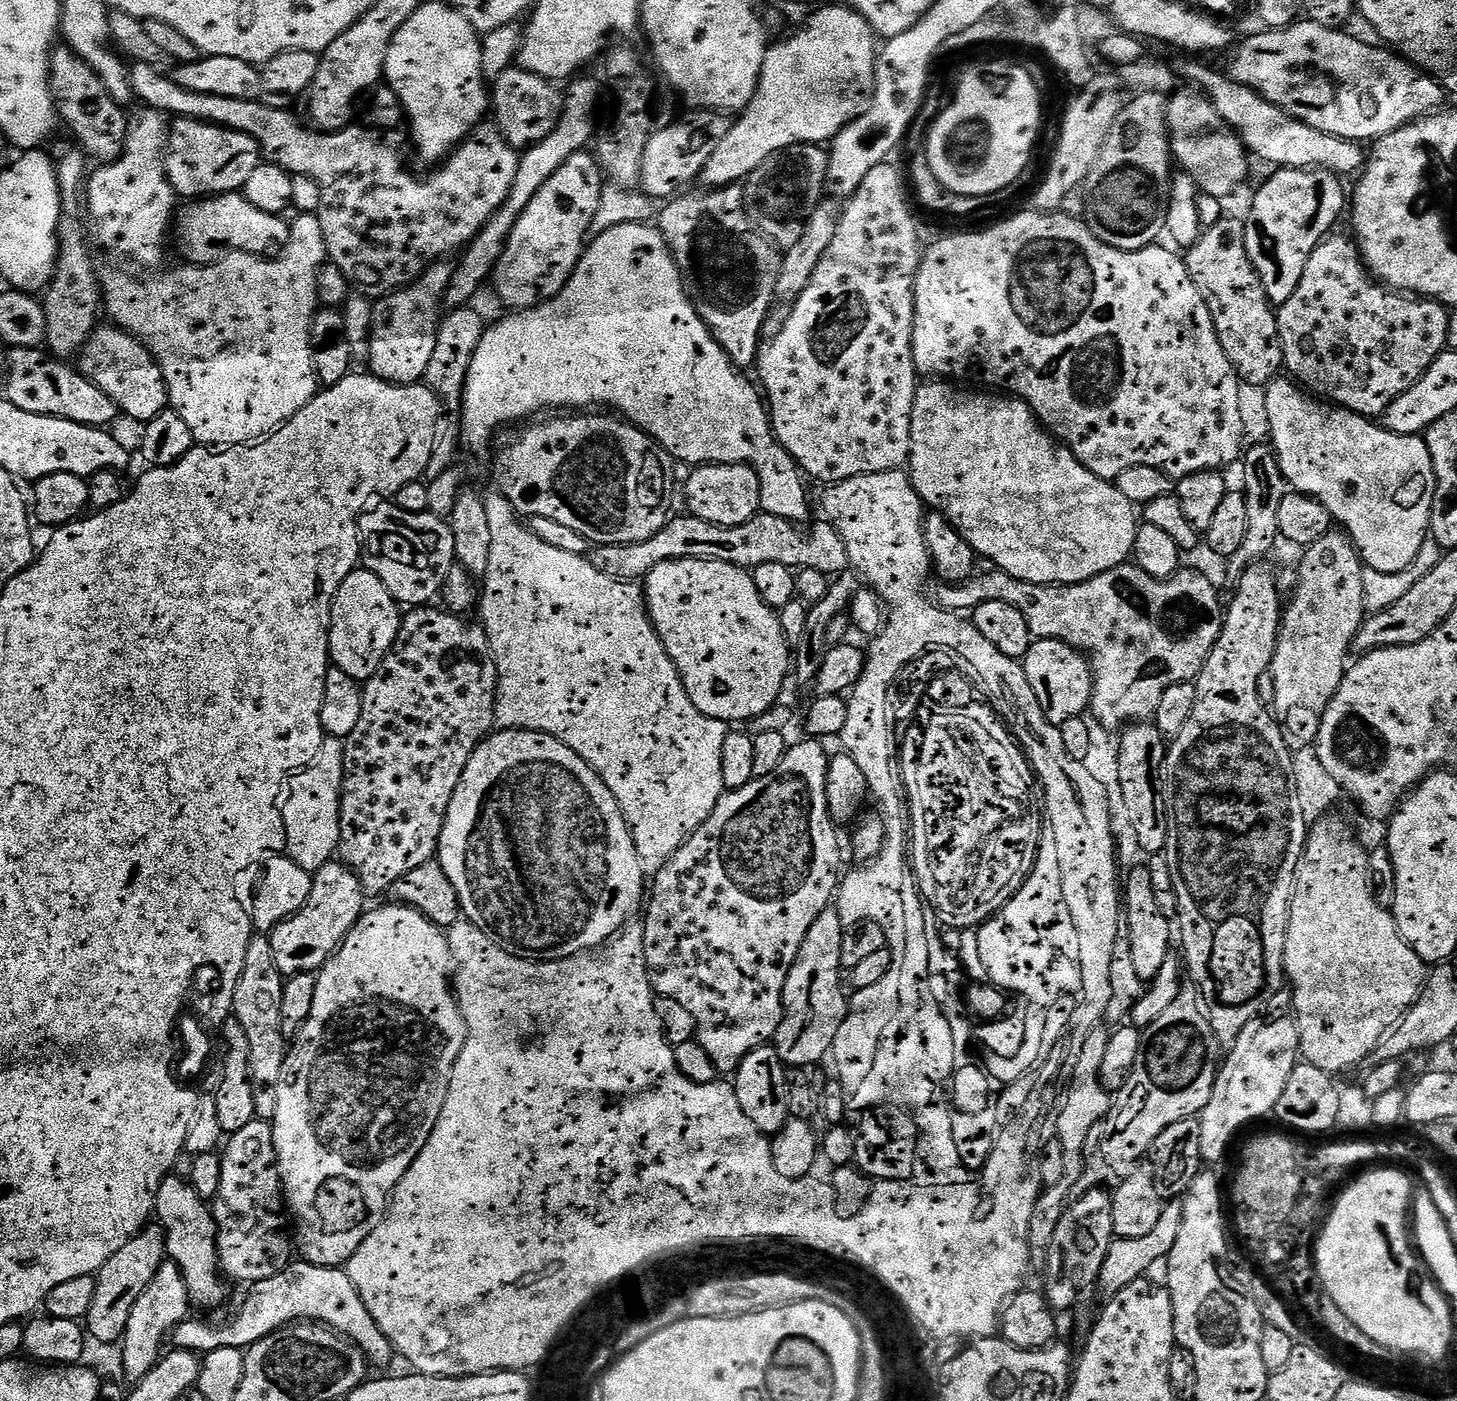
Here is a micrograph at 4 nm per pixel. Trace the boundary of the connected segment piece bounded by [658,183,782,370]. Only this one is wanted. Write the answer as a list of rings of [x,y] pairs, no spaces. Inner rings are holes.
[[[739,183],[709,191],[707,194],[700,192],[694,193],[693,196],[680,194],[669,199],[665,203],[668,205],[659,209],[658,227],[664,235],[664,241],[668,243],[672,257],[676,259],[676,265],[681,273],[688,275],[687,287],[695,303],[702,306],[704,321],[712,331],[712,336],[723,346],[724,352],[732,359],[737,369],[748,370],[751,364],[753,367],[757,363],[762,343],[760,335],[764,332],[764,323],[768,320],[772,300],[777,299],[776,287],[782,252],[752,223],[748,204],[744,201],[744,190]]]

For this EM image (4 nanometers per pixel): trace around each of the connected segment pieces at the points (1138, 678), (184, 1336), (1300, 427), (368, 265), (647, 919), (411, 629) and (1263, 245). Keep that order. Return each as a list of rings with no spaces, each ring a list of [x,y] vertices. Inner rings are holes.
[[[1125,562],[1081,584],[1031,584],[1030,582],[1019,580],[999,570],[991,571],[992,572],[981,571],[964,584],[951,585],[941,583],[939,585],[940,589],[938,589],[936,593],[934,592],[936,603],[939,604],[941,608],[947,608],[949,610],[964,610],[960,608],[971,610],[977,608],[982,602],[1010,602],[1010,606],[1018,606],[1018,610],[1022,610],[1022,614],[1030,626],[1033,637],[1041,640],[1061,640],[1069,644],[1072,648],[1077,648],[1080,652],[1087,654],[1090,657],[1090,663],[1094,673],[1092,702],[1090,705],[1091,715],[1096,715],[1106,727],[1116,728],[1115,730],[1123,729],[1133,722],[1151,721],[1156,715],[1158,705],[1162,703],[1162,694],[1166,694],[1166,690],[1170,690],[1170,686],[1195,681],[1197,677],[1199,677],[1201,670],[1204,669],[1208,655],[1214,650],[1214,646],[1220,637],[1220,631],[1224,629],[1224,617],[1226,615],[1225,605],[1223,603],[1220,605],[1220,596],[1216,593],[1216,588],[1212,585],[1211,578],[1203,576],[1200,572],[1186,572],[1186,570],[1180,570],[1171,579],[1160,579],[1158,577],[1152,577],[1146,570],[1137,567],[1135,563]]]
[[[300,1258],[286,1266],[274,1278],[266,1278],[262,1282],[251,1285],[248,1292],[240,1300],[240,1305],[229,1314],[225,1320],[194,1320],[187,1318],[170,1335],[173,1349],[182,1352],[203,1354],[210,1350],[222,1350],[222,1346],[230,1346],[247,1350],[257,1344],[262,1338],[287,1328],[297,1322],[315,1322],[324,1327],[339,1332],[346,1339],[357,1344],[362,1350],[369,1365],[384,1370],[388,1363],[394,1360],[394,1349],[386,1334],[378,1326],[366,1310],[366,1302],[362,1302],[362,1294],[350,1282],[347,1271],[343,1267],[331,1268],[309,1264]]]
[[[1284,379],[1273,380],[1263,395],[1268,424],[1272,427],[1272,446],[1289,485],[1303,496],[1321,500],[1333,521],[1345,524],[1340,526],[1351,536],[1367,567],[1399,574],[1408,570],[1418,558],[1424,541],[1429,539],[1432,510],[1438,504],[1438,481],[1427,439],[1423,435],[1394,434],[1375,419],[1325,402],[1309,394],[1299,383]]]
[[[137,62],[131,65],[130,79],[133,97],[137,101],[141,100],[141,105],[162,112],[169,118],[201,120],[203,124],[217,124],[219,128],[229,128],[252,136],[260,143],[260,151],[267,163],[282,166],[293,176],[314,178],[322,190],[322,206],[318,215],[322,222],[322,234],[326,238],[328,260],[338,266],[342,274],[346,274],[349,285],[356,287],[357,284],[371,298],[387,296],[397,288],[405,288],[427,268],[448,258],[451,252],[459,253],[467,248],[506,202],[518,178],[521,153],[509,144],[500,125],[495,122],[478,125],[448,157],[437,176],[428,176],[420,181],[404,165],[408,160],[408,152],[410,156],[410,144],[405,133],[403,136],[403,131],[385,130],[380,126],[349,126],[340,132],[313,130],[288,108],[271,108],[263,99],[243,100],[222,98],[219,94],[196,94],[194,90],[184,90],[178,86],[171,75]]]
[[[804,738],[801,744],[793,743],[789,747],[786,758],[782,758],[782,766],[778,766],[778,770],[774,770],[774,774],[766,774],[765,776],[758,776],[751,780],[746,786],[741,788],[733,788],[725,791],[721,796],[719,802],[714,806],[714,810],[710,814],[710,818],[706,818],[706,822],[702,822],[702,826],[698,826],[696,833],[688,838],[679,850],[672,855],[669,860],[664,861],[659,865],[658,871],[660,872],[656,876],[656,881],[651,881],[650,884],[650,899],[646,904],[646,911],[643,913],[644,920],[642,919],[642,927],[644,930],[644,949],[646,950],[646,962],[648,963],[648,977],[652,983],[652,991],[657,997],[665,996],[666,998],[673,999],[675,1002],[680,1002],[682,1006],[686,1006],[687,1010],[690,1010],[690,1014],[694,1016],[694,1022],[696,1023],[696,1035],[695,1039],[699,1040],[700,1045],[704,1047],[706,1052],[710,1054],[710,1058],[716,1066],[717,1073],[728,1074],[735,1073],[736,1067],[741,1064],[746,1054],[750,1054],[756,1048],[765,1047],[769,1042],[775,1041],[776,1032],[780,1028],[780,1024],[784,1020],[784,987],[786,986],[786,978],[790,974],[790,970],[794,966],[794,962],[798,958],[798,950],[802,946],[802,942],[806,938],[806,930],[810,930],[810,926],[814,926],[814,922],[823,912],[830,907],[833,903],[834,897],[838,892],[838,885],[842,880],[842,871],[840,872],[840,836],[838,831],[838,825],[831,818],[831,812],[827,806],[827,776],[828,765],[830,761],[829,754],[824,753],[824,748],[819,739],[816,738]]]
[[[416,606],[412,612],[400,622],[400,639],[395,648],[385,656],[382,666],[378,666],[375,674],[363,685],[364,701],[362,702],[362,718],[358,718],[358,726],[354,726],[354,734],[344,741],[344,785],[340,799],[340,850],[339,859],[347,864],[364,883],[365,893],[369,897],[380,896],[392,888],[402,874],[410,874],[410,870],[422,866],[437,855],[440,847],[442,826],[446,822],[446,814],[450,802],[454,798],[454,790],[458,790],[458,782],[470,762],[476,747],[487,740],[496,722],[496,663],[488,645],[488,639],[479,623],[467,624],[463,616],[454,616],[443,607]]]
[[[1281,168],[1273,173],[1252,200],[1252,217],[1247,217],[1244,233],[1250,260],[1263,280],[1268,299],[1279,306],[1287,302],[1294,290],[1298,290],[1298,282],[1302,282],[1310,256],[1335,229],[1332,227],[1339,222],[1340,215],[1343,212],[1345,215],[1346,196],[1344,200],[1345,181],[1334,172],[1325,172],[1323,168]]]

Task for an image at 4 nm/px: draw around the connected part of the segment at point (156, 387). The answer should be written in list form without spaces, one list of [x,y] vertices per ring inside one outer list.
[[[115,326],[97,327],[79,353],[79,371],[97,384],[120,408],[121,413],[132,420],[147,422],[162,414],[168,407],[168,387],[162,378],[162,370],[152,357],[152,352],[136,336]]]

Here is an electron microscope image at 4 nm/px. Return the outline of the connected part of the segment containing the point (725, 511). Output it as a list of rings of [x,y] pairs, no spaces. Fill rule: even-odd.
[[[701,464],[693,467],[683,487],[684,496],[688,499],[687,511],[706,522],[714,522],[718,526],[742,526],[742,522],[750,522],[750,518],[761,515],[762,485],[758,474],[749,464]]]

